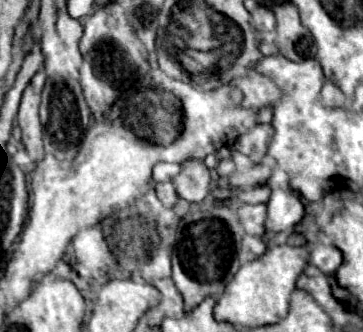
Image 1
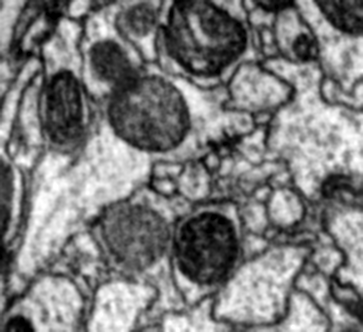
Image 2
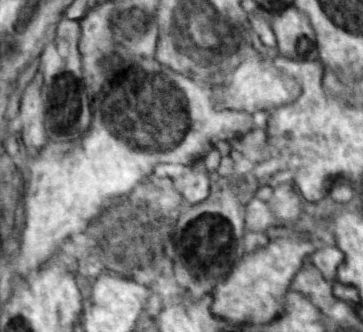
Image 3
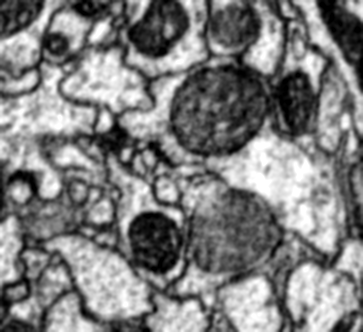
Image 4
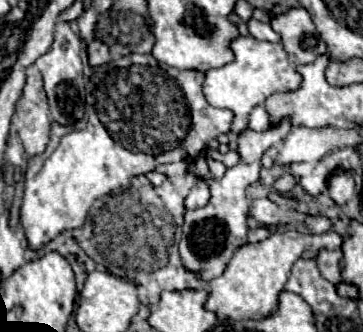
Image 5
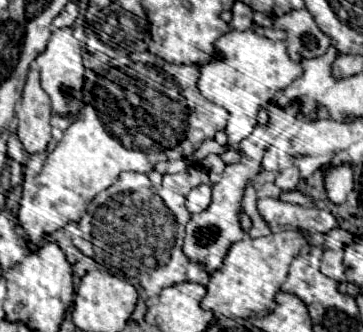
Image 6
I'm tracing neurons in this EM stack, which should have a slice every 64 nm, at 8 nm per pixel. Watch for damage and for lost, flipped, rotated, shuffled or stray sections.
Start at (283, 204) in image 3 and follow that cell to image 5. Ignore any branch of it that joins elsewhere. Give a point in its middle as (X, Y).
(286, 184)

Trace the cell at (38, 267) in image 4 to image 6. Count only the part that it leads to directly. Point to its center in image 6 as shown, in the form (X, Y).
(332, 263)

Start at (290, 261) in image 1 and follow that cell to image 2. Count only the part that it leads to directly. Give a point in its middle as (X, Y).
(257, 296)

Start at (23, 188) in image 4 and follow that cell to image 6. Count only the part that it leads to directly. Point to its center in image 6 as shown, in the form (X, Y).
(339, 185)

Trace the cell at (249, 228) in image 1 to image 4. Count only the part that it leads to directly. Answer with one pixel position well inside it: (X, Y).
(101, 215)

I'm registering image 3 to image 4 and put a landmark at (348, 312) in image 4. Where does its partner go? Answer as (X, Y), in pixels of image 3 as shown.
(14, 312)

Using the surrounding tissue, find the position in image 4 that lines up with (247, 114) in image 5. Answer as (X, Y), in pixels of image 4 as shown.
(115, 114)

